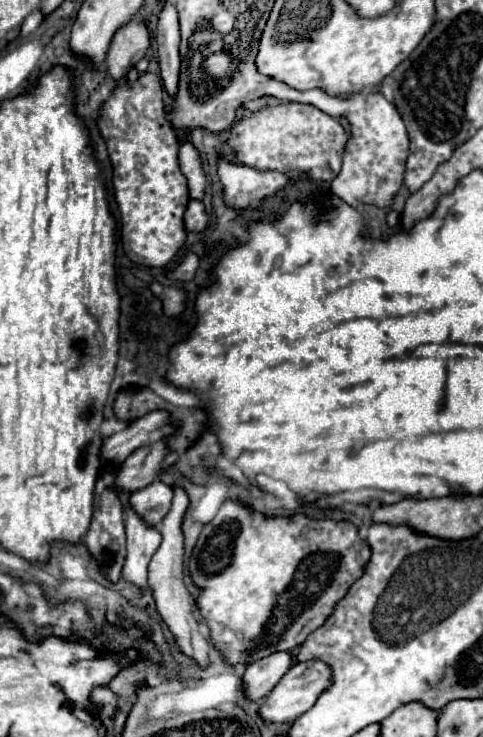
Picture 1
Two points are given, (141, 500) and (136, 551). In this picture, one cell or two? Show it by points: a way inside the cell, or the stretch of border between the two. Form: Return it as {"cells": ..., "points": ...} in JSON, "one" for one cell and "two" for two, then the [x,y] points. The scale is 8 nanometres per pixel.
{"cells":"two","points":[[126,504],[131,505],[133,510],[147,524],[158,527]]}

